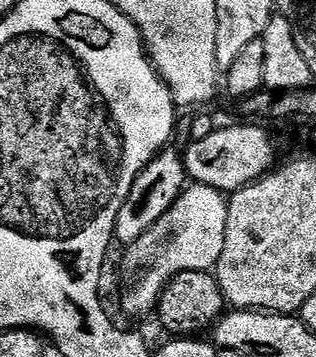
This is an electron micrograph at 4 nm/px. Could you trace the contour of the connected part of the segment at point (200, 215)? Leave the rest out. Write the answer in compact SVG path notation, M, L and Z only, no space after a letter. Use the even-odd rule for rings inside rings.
M196 182L186 186L175 205L171 205L171 209L167 209L143 237L128 244L125 267L133 274L133 284L121 299L122 309L129 315L156 312L161 294L176 275L188 271L212 272L223 253L228 208L226 196L215 188Z

